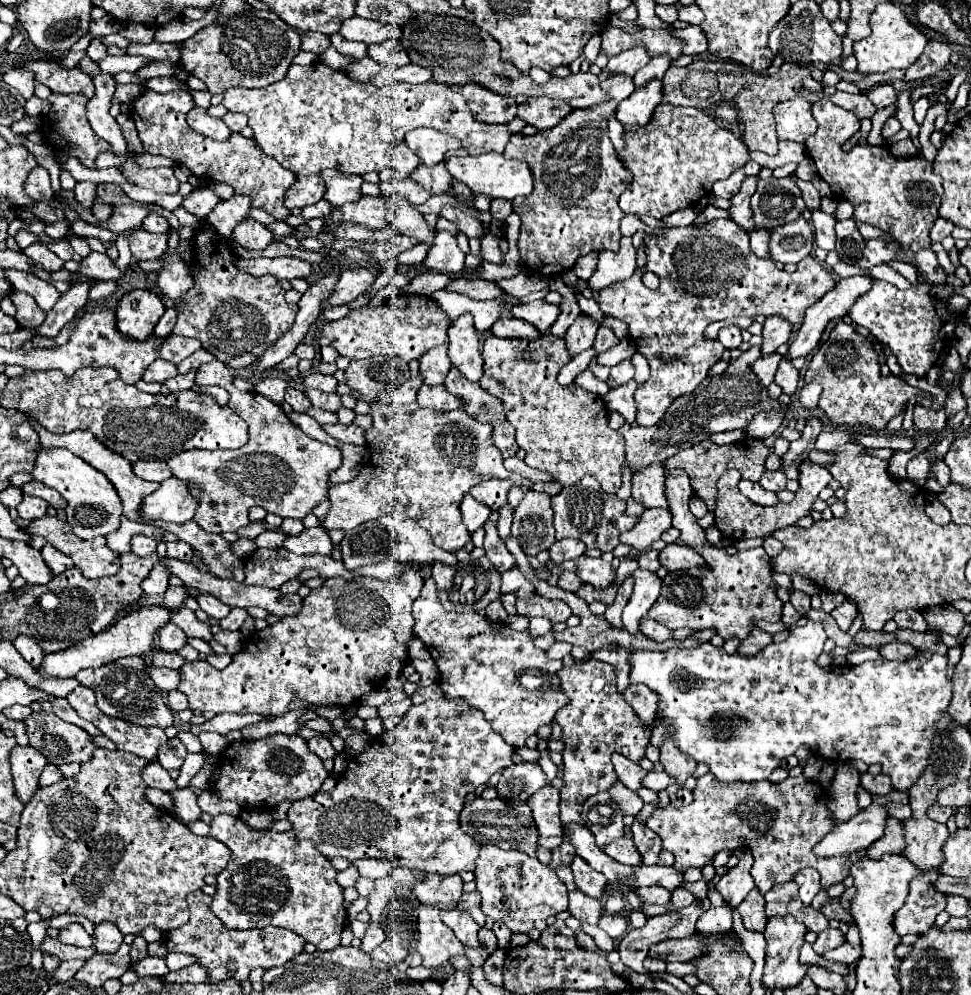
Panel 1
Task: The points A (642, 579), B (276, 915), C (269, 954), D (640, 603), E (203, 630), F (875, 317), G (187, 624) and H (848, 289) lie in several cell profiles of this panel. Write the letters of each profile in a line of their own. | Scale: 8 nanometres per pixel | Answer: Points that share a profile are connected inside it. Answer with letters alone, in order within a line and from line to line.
A D
B
C
E G
F
H

